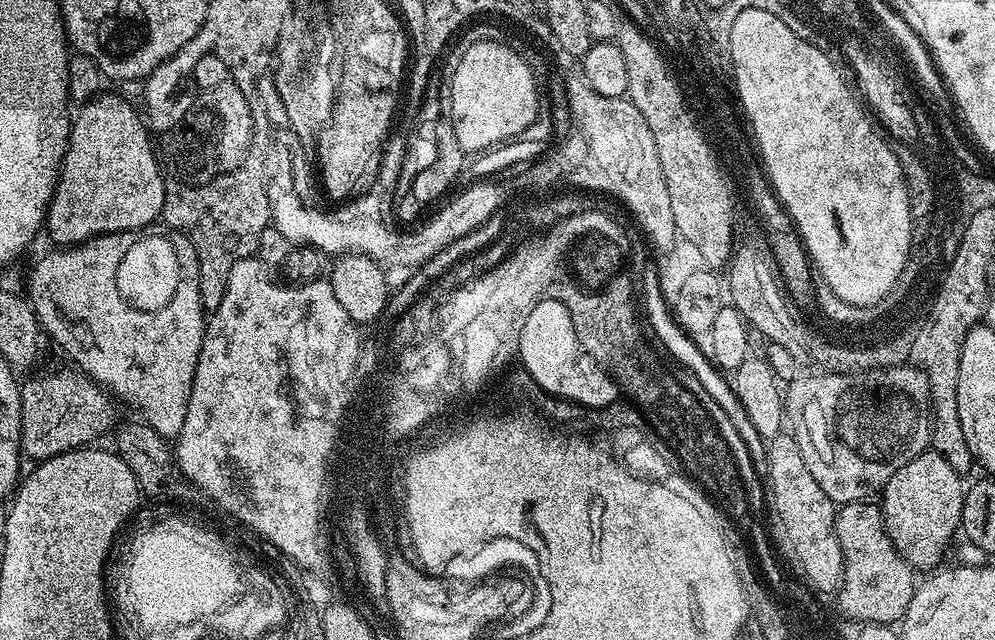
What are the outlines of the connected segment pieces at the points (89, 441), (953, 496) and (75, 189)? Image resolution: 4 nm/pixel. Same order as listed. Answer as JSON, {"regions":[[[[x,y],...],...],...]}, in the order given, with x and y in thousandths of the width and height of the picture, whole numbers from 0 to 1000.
{"regions":[[[[67,573],[20,600],[20,705],[32,722],[49,719],[72,700],[95,695],[99,681],[114,673],[114,620],[84,581]]],[[[934,703],[911,722],[911,728],[907,728],[907,734],[890,753],[883,783],[884,797],[888,802],[888,827],[892,830],[903,866],[918,889],[940,889],[957,836],[966,830],[971,756],[965,750],[968,750],[966,739],[961,738],[951,716],[944,713],[940,703]]],[[[105,148],[87,158],[72,188],[68,233],[46,339],[56,384],[83,381],[107,363],[145,359],[165,328],[167,277],[142,177],[121,150]]]]}

